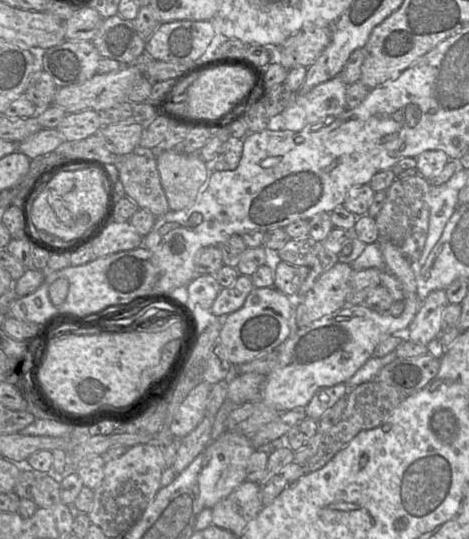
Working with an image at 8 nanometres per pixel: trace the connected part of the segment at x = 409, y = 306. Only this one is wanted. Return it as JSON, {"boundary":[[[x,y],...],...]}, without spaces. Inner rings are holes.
{"boundary":[[[378,239],[383,256],[384,268],[392,273],[402,284],[404,289],[404,311],[398,317],[388,313],[379,313],[364,305],[344,305],[343,308],[322,317],[305,327],[296,327],[297,331],[281,343],[277,351],[277,363],[266,375],[261,401],[276,409],[279,413],[295,409],[306,408],[313,395],[319,388],[331,387],[339,383],[346,383],[373,356],[373,352],[380,341],[392,335],[405,334],[422,302],[417,296],[414,263],[409,261],[401,251],[391,242]]]}

